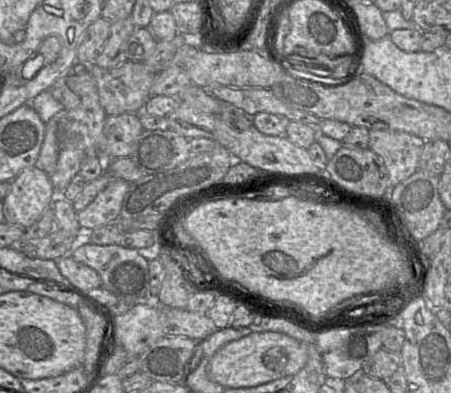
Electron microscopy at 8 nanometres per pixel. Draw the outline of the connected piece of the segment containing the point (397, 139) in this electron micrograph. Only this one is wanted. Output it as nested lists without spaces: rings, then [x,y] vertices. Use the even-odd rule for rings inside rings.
[[[369,130],[368,148],[384,162],[389,186],[394,187],[418,169],[425,140],[394,130]]]

